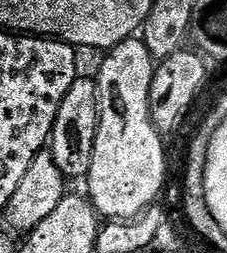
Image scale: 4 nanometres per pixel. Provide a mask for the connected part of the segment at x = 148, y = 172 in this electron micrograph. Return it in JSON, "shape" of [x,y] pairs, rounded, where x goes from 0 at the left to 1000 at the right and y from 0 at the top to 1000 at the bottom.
{"shape":[[[626,146],[559,150],[498,194],[467,202],[454,249],[436,261],[423,340],[436,364],[436,502],[427,553],[410,569],[410,648],[374,708],[379,779],[396,783],[419,834],[471,870],[595,862],[652,814],[705,794],[700,763],[736,719],[736,609],[718,597],[722,534],[674,490],[661,364],[692,241],[630,170]]]}

